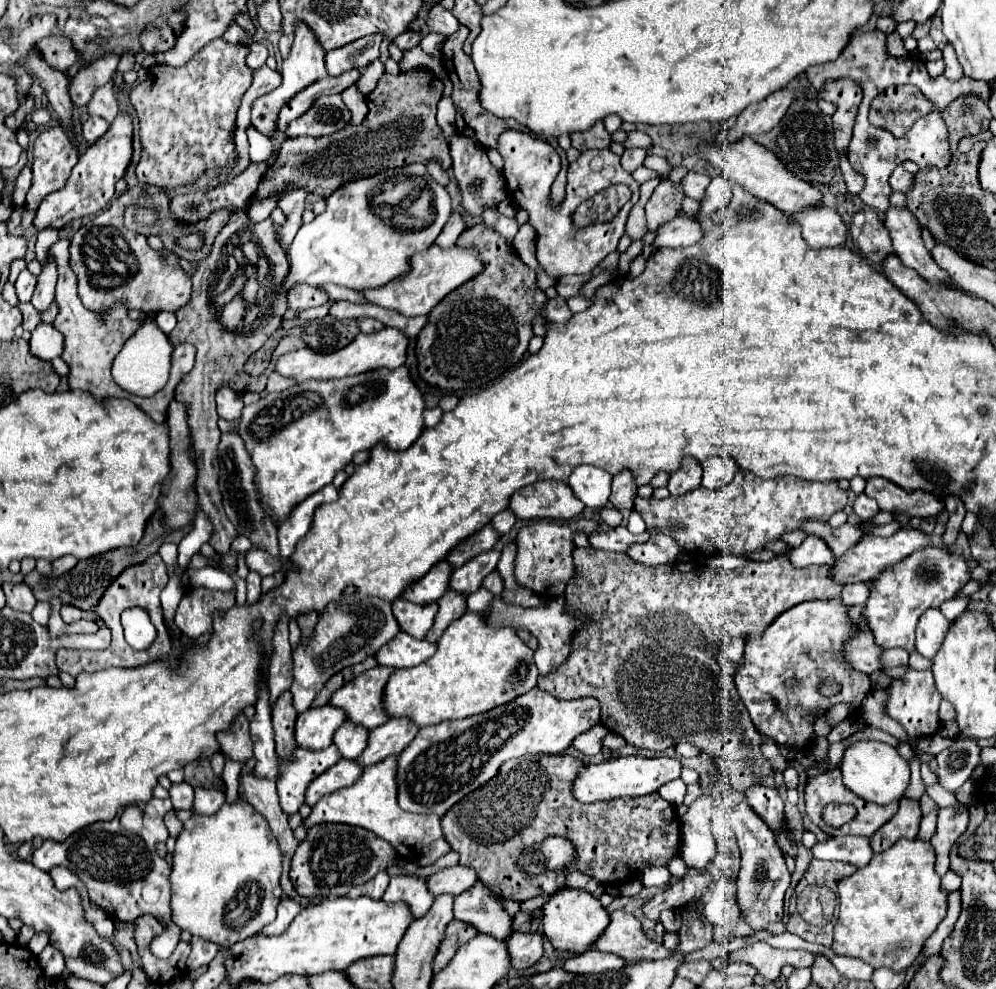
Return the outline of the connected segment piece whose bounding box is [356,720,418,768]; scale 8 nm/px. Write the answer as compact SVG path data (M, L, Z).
M388 720L386 724L370 730L368 746L356 758L356 764L366 768L382 762L388 756L398 756L398 752L410 744L416 732L418 728L414 728L414 724L406 724L406 720Z

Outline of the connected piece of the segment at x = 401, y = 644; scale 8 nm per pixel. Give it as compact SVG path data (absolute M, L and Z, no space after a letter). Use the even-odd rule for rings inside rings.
M398 632L398 636L388 644L384 644L374 658L378 660L380 666L414 668L426 662L434 652L436 652L436 644L430 644L428 640L414 640L412 636Z

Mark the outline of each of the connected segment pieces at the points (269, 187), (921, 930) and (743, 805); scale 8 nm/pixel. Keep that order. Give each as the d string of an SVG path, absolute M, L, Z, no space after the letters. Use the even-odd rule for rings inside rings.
M414 70L414 72L406 72L406 74L398 74L398 76L384 74L380 78L376 90L366 98L370 112L360 126L348 124L342 132L338 132L334 136L326 136L326 138L288 138L282 144L282 150L280 150L274 166L262 178L258 196L262 196L262 192L274 192L274 188L278 188L278 192L284 194L290 190L290 186L294 186L294 188L308 188L308 192L320 194L326 198L336 188L340 188L342 184L346 184L350 180L374 176L378 172L378 168L382 168L382 170L400 168L400 166L406 166L412 162L424 164L426 160L436 160L444 170L450 170L452 160L450 160L450 152L448 152L448 142L442 136L440 126L436 124L436 104L438 104L438 98L442 98L442 88L444 88L442 82L436 80L428 70Z
M898 840L886 852L874 854L866 868L856 870L852 876L838 884L840 914L834 924L834 944L832 950L840 956L860 958L872 968L892 968L894 972L908 970L918 958L924 940L934 932L934 928L946 916L948 894L940 890L940 876L934 872L934 848L930 842L922 840Z
M740 800L734 804L730 812L730 824L742 852L742 868L738 874L738 904L740 908L744 908L744 918L750 922L750 926L756 930L764 930L770 922L782 920L784 894L790 886L790 872L786 868L782 852L776 848L772 830L748 806L748 802Z

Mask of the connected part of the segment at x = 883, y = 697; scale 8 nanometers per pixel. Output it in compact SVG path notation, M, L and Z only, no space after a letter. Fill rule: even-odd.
M872 690L872 692L864 698L864 702L862 702L862 706L860 706L862 718L864 718L870 726L880 728L880 730L886 730L886 732L890 732L892 736L896 736L898 740L904 740L904 742L908 742L910 746L914 746L916 740L910 738L910 736L906 734L906 730L904 730L896 720L892 720L892 718L886 714L886 700L888 700L886 690Z

